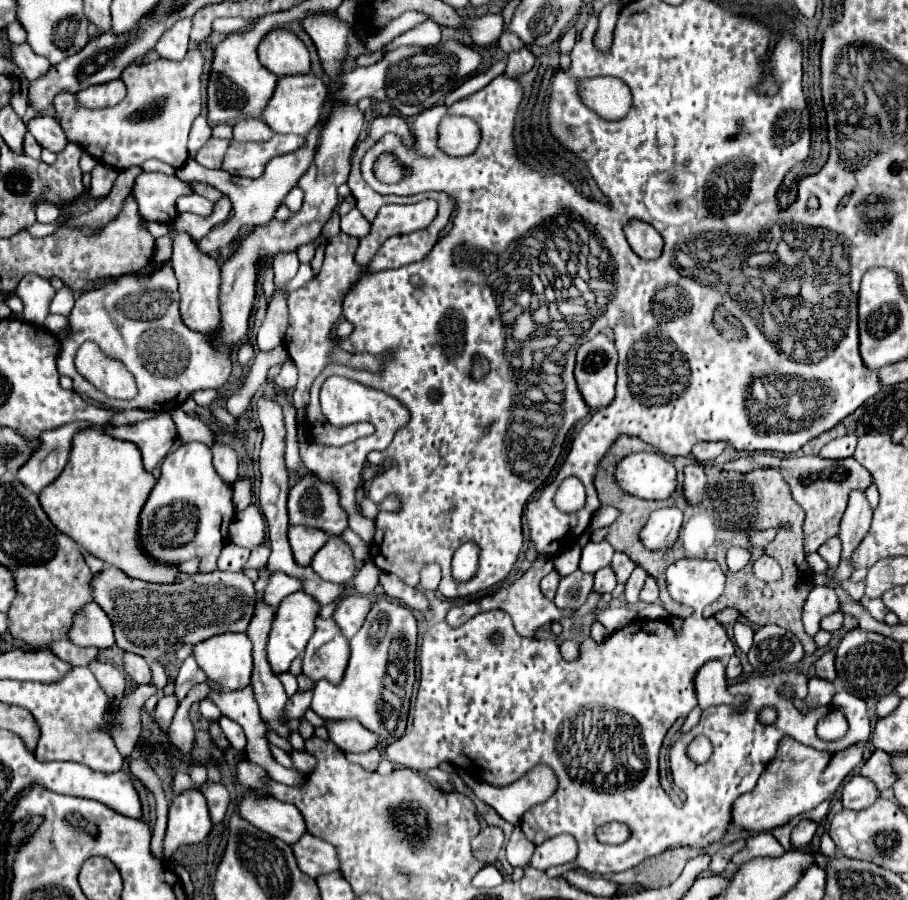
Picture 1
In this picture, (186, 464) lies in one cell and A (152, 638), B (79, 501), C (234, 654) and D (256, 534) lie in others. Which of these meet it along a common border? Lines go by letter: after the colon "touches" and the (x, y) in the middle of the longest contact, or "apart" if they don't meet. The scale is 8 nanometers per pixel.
A: touches (208, 572)
B: touches (138, 536)
C: apart
D: touches (229, 526)

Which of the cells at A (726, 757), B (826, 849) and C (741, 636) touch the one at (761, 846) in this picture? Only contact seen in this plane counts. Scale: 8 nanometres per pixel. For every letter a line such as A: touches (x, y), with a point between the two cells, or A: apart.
A: apart
B: apart
C: apart

